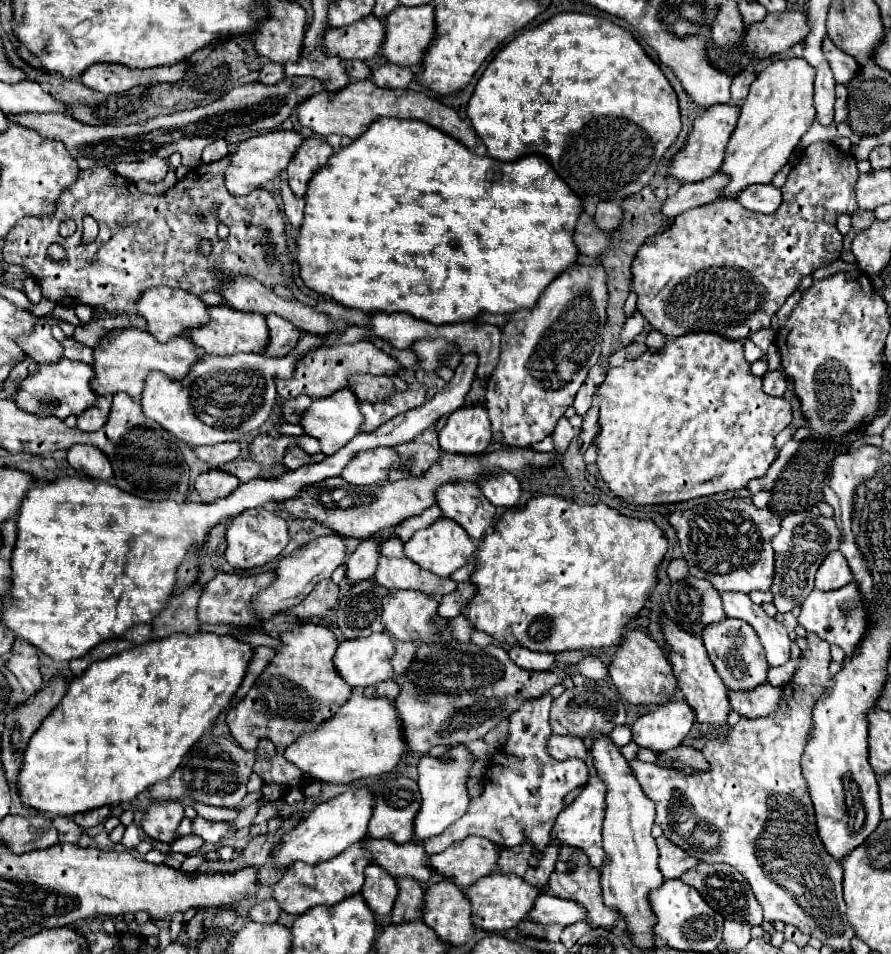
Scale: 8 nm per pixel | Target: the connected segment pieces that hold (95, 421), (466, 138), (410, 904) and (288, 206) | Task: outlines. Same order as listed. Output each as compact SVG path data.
M96 396L96 402L90 408L86 408L82 414L78 414L78 428L84 432L100 430L108 420L110 404L112 402L108 396Z
M360 80L360 82L348 84L348 88L344 88L344 92L340 92L340 96L336 96L336 100L328 100L328 96L324 96L320 92L320 94L312 96L312 100L304 100L304 104L300 104L300 108L296 108L296 112L300 116L300 124L320 136L340 134L340 136L348 136L348 138L356 140L358 136L362 136L368 130L368 126L376 118L414 118L414 120L422 120L422 122L446 132L448 136L452 136L460 144L464 144L468 150L474 150L478 146L474 128L468 126L464 120L460 120L460 116L456 114L454 108L442 104L440 100L436 100L432 96L426 96L424 92L416 92L410 88L404 88L404 90L378 88L370 80Z
M398 878L396 884L398 884L398 898L394 902L392 922L400 924L400 922L408 922L408 920L418 920L424 890L412 878Z
M282 178L282 182L280 182L280 192L282 192L282 200L284 200L284 214L290 218L290 224L294 228L298 228L300 220L302 220L304 200L298 198L298 196L294 196L294 192L290 190L286 178Z

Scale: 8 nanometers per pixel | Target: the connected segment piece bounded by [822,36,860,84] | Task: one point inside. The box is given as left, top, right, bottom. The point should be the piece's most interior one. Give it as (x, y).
(845, 67)

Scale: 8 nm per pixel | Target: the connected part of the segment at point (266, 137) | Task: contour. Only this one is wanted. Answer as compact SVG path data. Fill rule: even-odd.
M272 130L268 134L260 134L240 142L230 156L230 166L224 172L224 184L228 192L232 196L246 196L252 190L260 188L264 182L274 180L282 170L286 170L290 158L294 156L296 148L300 148L300 144L302 144L302 134L284 130Z

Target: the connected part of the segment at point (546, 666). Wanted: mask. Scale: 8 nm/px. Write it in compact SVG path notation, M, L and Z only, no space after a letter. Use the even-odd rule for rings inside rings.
M510 648L508 652L510 660L524 668L524 670L532 670L532 672L546 672L556 664L556 656L548 654L548 652L528 652L528 648Z

